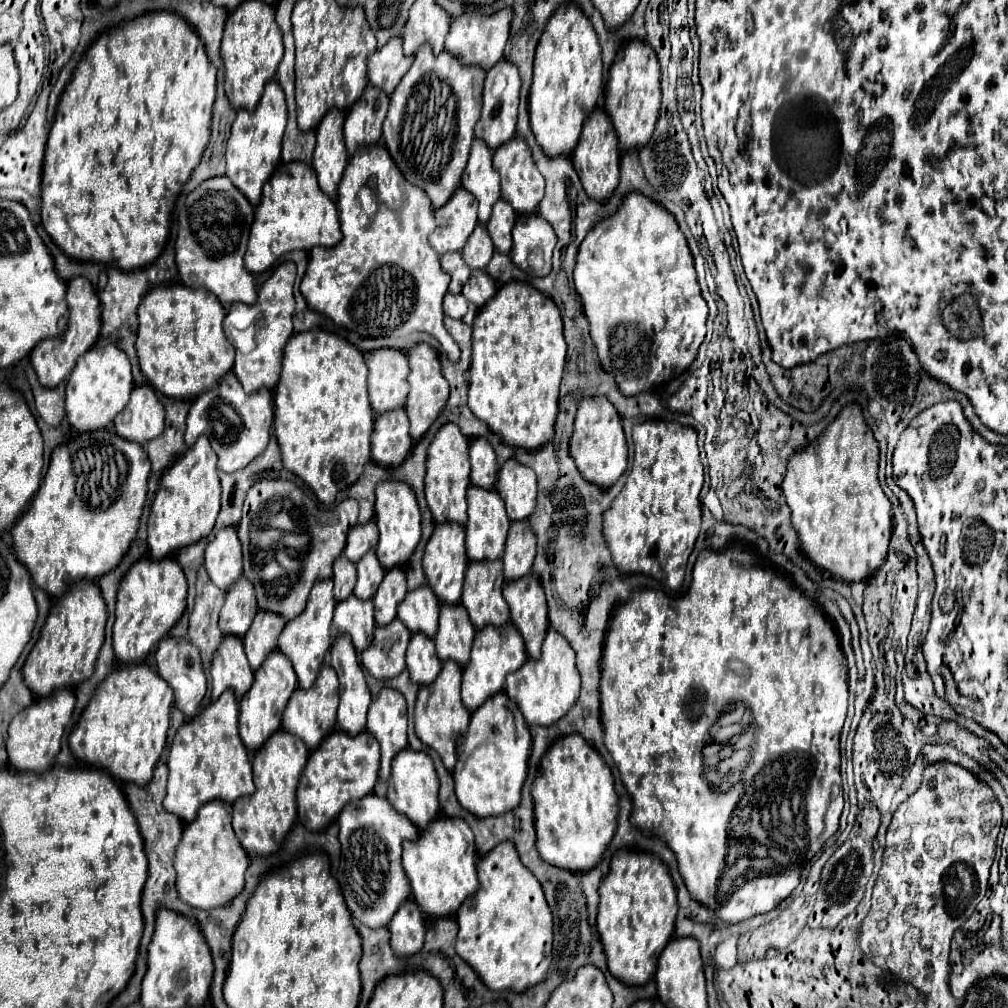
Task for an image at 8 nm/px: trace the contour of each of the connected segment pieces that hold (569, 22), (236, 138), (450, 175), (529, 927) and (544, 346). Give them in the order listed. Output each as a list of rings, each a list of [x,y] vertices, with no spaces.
[[[562,3],[548,19],[534,57],[534,81],[530,87],[530,127],[538,145],[550,155],[570,155],[578,143],[584,119],[594,111],[602,93],[602,59],[596,31],[580,5]]]
[[[272,79],[266,85],[256,109],[254,111],[240,109],[236,121],[232,123],[232,131],[226,143],[226,175],[232,179],[236,187],[240,187],[240,191],[248,197],[248,201],[254,207],[256,203],[260,203],[262,185],[270,179],[272,171],[280,163],[280,143],[286,129],[286,119],[288,119],[288,111],[286,111],[284,91],[280,83]]]
[[[424,43],[416,51],[404,81],[390,95],[390,109],[384,121],[386,147],[402,175],[426,191],[434,207],[442,207],[454,189],[460,187],[474,139],[474,125],[482,109],[482,87],[482,67],[464,65],[448,51],[434,55],[428,43]]]
[[[512,843],[496,845],[478,861],[478,891],[468,897],[458,909],[458,955],[480,975],[480,979],[494,991],[514,989],[524,991],[540,983],[552,963],[552,913],[544,899],[538,879],[522,865],[520,855]]]
[[[508,281],[476,313],[468,407],[504,443],[530,451],[540,449],[554,435],[564,363],[566,341],[554,301],[528,283]]]

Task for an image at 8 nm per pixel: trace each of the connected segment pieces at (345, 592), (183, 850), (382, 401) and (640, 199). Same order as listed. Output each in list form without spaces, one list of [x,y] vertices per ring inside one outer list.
[[[340,555],[334,563],[334,597],[338,601],[344,601],[348,595],[352,595],[354,583],[356,583],[356,565],[348,561],[344,555]]]
[[[220,799],[204,803],[198,811],[198,817],[186,825],[182,841],[176,847],[174,869],[178,895],[184,903],[198,909],[228,905],[244,887],[244,873],[248,863],[248,853],[240,847],[240,841],[232,831],[228,805]]]
[[[376,349],[366,353],[368,393],[374,413],[384,413],[406,403],[408,361],[398,349]]]
[[[628,193],[614,215],[600,219],[590,229],[576,257],[574,289],[588,317],[600,365],[616,379],[624,395],[638,395],[668,383],[696,359],[706,335],[708,305],[700,293],[694,259],[674,215],[646,195]]]

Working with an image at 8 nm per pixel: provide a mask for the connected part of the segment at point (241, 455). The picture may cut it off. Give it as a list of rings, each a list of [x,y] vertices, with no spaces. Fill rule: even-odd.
[[[230,371],[228,375],[224,375],[224,381],[220,381],[218,387],[204,391],[202,395],[196,397],[186,419],[188,429],[184,439],[188,445],[192,445],[200,435],[206,435],[212,443],[212,449],[220,457],[220,471],[234,473],[244,469],[256,455],[260,455],[266,449],[272,429],[272,417],[274,417],[272,391],[260,389],[248,395],[240,387],[236,375]]]

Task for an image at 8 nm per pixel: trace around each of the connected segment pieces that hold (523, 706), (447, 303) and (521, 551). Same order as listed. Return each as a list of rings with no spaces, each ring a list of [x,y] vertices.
[[[548,629],[544,637],[542,657],[538,661],[528,659],[524,667],[520,667],[520,671],[510,673],[506,679],[506,693],[508,697],[516,699],[528,725],[548,727],[556,723],[560,717],[564,717],[580,695],[580,675],[576,671],[576,655],[572,647],[568,647],[568,641],[558,631]]]
[[[446,293],[444,295],[444,313],[448,317],[462,319],[466,307],[468,307],[468,301],[462,295],[452,295],[452,293]]]
[[[522,519],[520,523],[510,523],[508,539],[506,539],[506,551],[504,551],[504,579],[520,579],[532,571],[536,557],[536,533],[530,527],[528,519]]]

